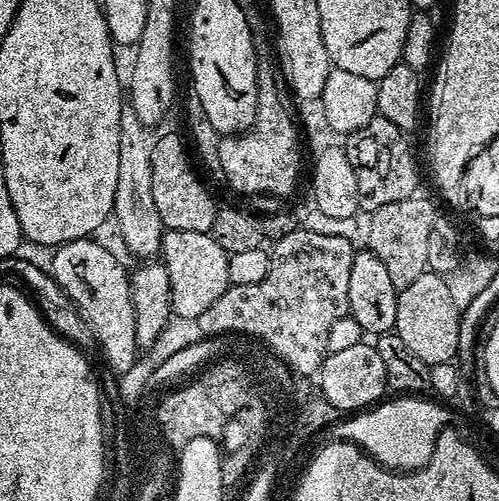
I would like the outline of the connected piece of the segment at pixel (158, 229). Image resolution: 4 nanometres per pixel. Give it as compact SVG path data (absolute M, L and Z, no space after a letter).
M128 105L121 108L121 120L119 121L119 182L115 185L115 201L113 202L113 214L111 216L112 222L117 222L117 231L121 234L121 239L125 242L125 247L133 255L138 255L138 260L149 261L160 252L161 237L163 228L161 226L161 218L159 217L159 209L155 209L155 196L151 194L151 149L153 148L153 140L155 138L154 132L146 127L145 123L139 121L139 117L135 117L135 109Z

